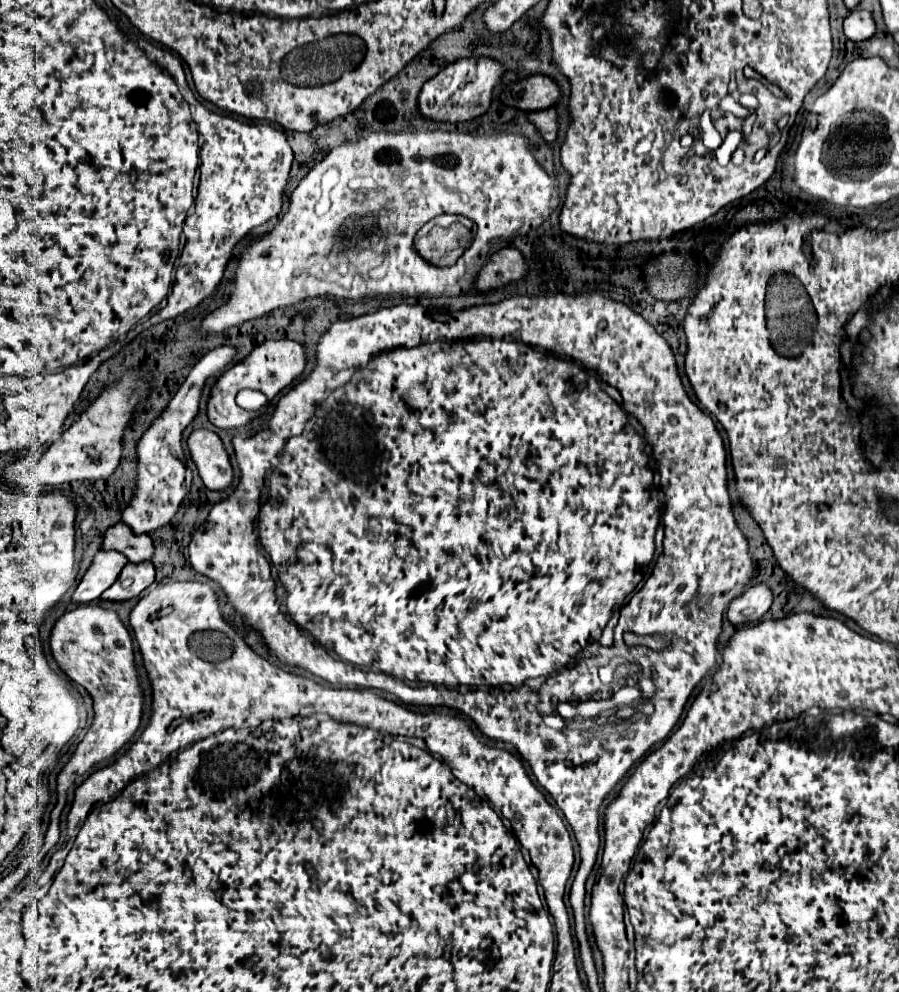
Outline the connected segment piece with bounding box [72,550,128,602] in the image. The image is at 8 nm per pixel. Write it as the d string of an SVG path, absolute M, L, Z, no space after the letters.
M100 550L94 556L92 566L84 574L82 582L74 590L72 600L76 600L76 602L92 602L92 600L98 600L102 596L102 592L108 590L116 582L118 574L122 572L122 568L126 564L128 564L128 558L122 552L116 552L116 550Z

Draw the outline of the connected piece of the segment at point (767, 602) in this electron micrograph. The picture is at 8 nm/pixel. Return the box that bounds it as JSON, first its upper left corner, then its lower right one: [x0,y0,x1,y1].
[726,584,774,626]

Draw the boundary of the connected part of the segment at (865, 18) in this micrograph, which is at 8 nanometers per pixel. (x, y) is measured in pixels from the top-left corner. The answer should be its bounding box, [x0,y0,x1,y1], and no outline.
[844,10,876,42]

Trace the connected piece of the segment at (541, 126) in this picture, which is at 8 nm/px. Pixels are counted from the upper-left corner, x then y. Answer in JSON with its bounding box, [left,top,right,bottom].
[530,108,558,142]

